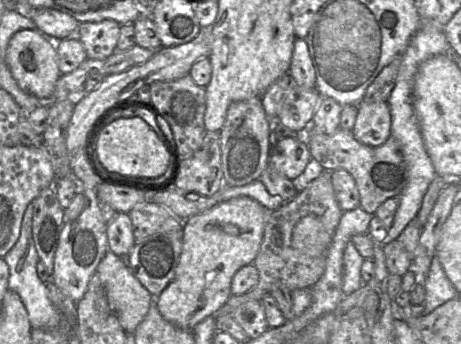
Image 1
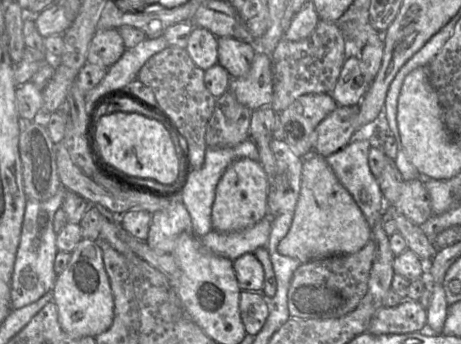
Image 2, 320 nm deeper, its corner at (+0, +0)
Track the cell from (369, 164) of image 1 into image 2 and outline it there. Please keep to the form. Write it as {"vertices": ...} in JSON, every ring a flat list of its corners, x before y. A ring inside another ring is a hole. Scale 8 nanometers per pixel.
{"vertices":[[310,93,297,98,278,113,284,140,302,158,313,150,316,128,339,105,330,93]]}

